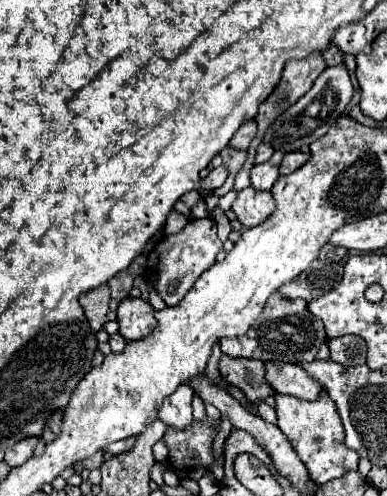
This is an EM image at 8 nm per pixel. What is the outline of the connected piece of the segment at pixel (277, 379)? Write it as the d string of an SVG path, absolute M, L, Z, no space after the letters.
M266 363L266 381L274 387L276 393L306 401L314 401L326 391L326 387L310 377L300 365L290 363Z

